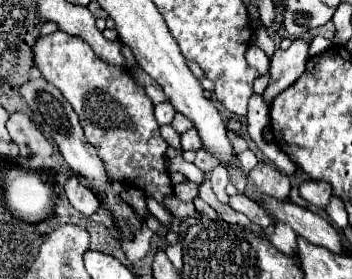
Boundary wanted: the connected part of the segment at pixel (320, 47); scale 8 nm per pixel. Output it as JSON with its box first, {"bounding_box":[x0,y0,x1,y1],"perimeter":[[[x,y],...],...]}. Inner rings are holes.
{"bounding_box":[308,36,332,55],"perimeter":[[[321,36],[314,37],[312,43],[310,43],[310,47],[308,47],[308,53],[310,53],[310,55],[320,55],[320,53],[324,53],[330,45],[332,45],[332,43],[330,43],[328,39]]]}

